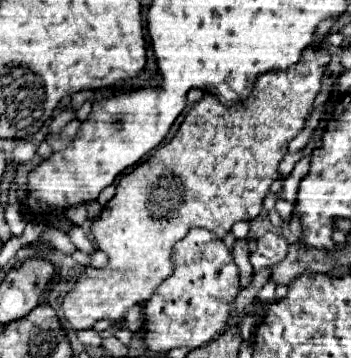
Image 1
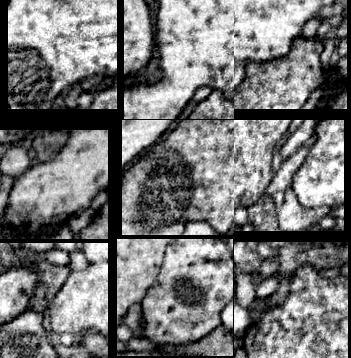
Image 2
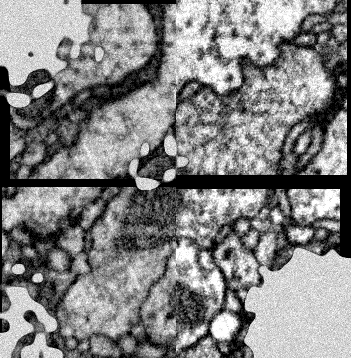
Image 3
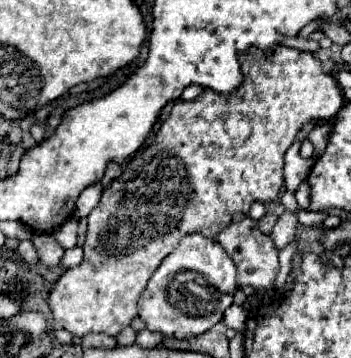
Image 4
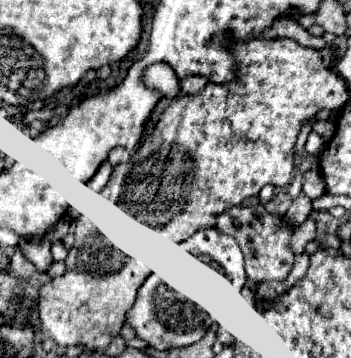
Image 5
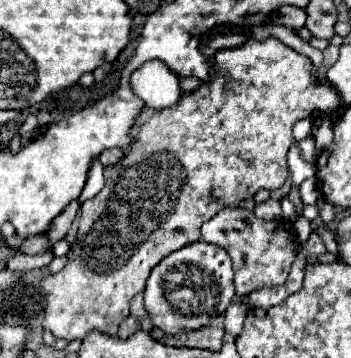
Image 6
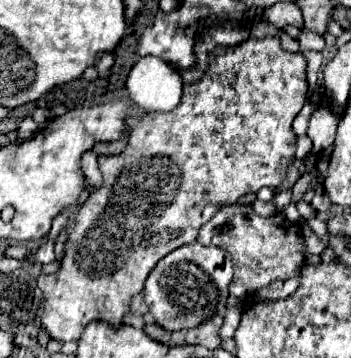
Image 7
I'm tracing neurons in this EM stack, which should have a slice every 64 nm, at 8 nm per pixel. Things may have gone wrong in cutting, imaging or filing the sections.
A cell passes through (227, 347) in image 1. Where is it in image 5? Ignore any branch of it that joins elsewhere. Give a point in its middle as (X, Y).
(201, 354)

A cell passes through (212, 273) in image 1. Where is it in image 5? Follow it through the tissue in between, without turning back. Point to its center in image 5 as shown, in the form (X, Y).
(175, 307)

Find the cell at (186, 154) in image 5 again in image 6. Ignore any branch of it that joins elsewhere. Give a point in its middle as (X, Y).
(223, 143)

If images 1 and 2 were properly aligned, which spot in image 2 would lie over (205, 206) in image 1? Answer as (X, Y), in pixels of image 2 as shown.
(210, 201)

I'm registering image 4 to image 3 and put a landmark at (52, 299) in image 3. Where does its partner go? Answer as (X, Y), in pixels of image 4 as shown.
(50, 292)

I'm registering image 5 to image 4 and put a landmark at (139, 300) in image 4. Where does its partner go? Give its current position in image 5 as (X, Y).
(129, 312)

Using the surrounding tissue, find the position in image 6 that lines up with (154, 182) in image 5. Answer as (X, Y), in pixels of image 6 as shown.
(146, 191)

